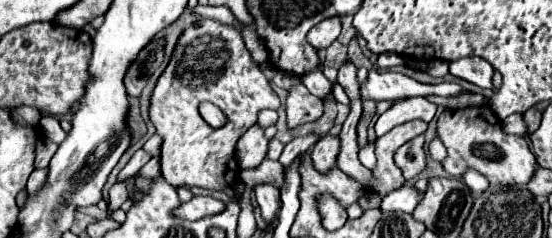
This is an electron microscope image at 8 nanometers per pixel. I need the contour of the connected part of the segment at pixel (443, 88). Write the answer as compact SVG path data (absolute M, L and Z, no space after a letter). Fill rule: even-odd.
M376 69L370 71L368 79L360 85L360 97L362 101L372 99L372 101L396 101L402 97L410 95L420 95L420 97L430 97L430 95L458 95L462 91L460 85L456 83L420 83L412 77L406 77L402 73L386 71L378 73Z

